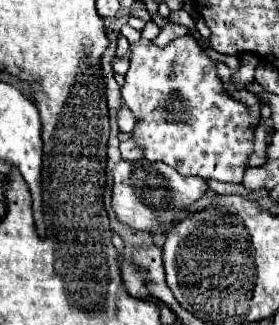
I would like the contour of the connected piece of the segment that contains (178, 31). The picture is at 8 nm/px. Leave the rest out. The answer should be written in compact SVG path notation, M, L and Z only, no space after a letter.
M168 23L166 27L162 27L162 31L160 31L158 37L154 39L154 43L156 43L158 47L164 47L164 45L168 45L170 41L174 41L176 37L182 37L182 35L186 35L186 33L188 33L188 29L186 29L184 25Z

